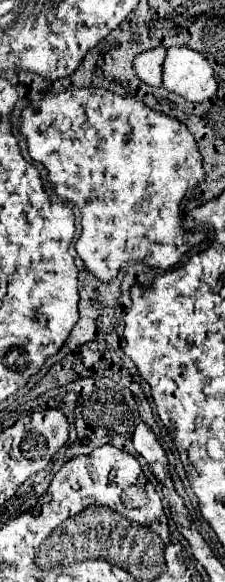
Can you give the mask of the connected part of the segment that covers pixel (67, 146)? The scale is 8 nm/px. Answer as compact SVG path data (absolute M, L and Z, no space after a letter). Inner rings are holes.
M82 87L82 89L64 91L64 93L58 93L58 95L40 95L38 101L34 101L28 107L22 109L18 131L26 137L30 157L46 167L48 181L52 183L54 193L58 197L66 199L66 201L72 201L80 209L80 213L82 213L82 235L76 241L76 251L82 257L82 261L86 263L86 269L96 279L100 279L102 283L110 283L130 261L144 263L150 269L170 269L176 263L180 263L184 253L188 253L194 245L198 245L208 235L208 231L194 231L194 233L190 233L190 231L186 231L182 227L180 203L182 203L182 199L184 199L188 189L192 189L192 187L196 187L198 183L204 181L204 169L202 169L202 155L198 151L198 143L196 143L194 135L178 119L168 117L164 113L158 113L158 111L150 109L148 105L144 105L142 101L138 101L134 97L122 97L122 95L116 95L116 93L106 91L106 89L86 89L86 87Z

